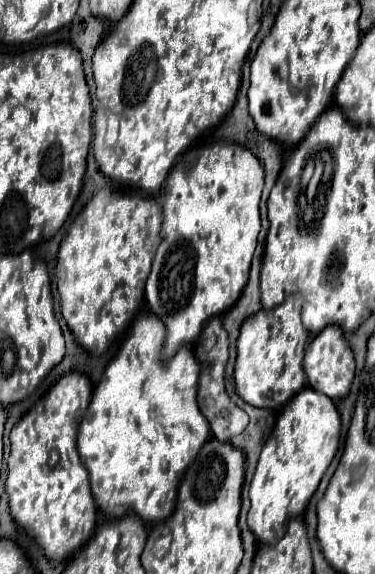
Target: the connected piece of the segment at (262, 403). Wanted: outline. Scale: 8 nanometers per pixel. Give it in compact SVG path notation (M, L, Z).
M292 293L280 305L266 311L260 309L244 319L238 335L238 357L234 383L236 393L254 407L280 409L298 389L306 385L306 375L302 369L304 349L310 341L310 333L302 325L302 295Z

